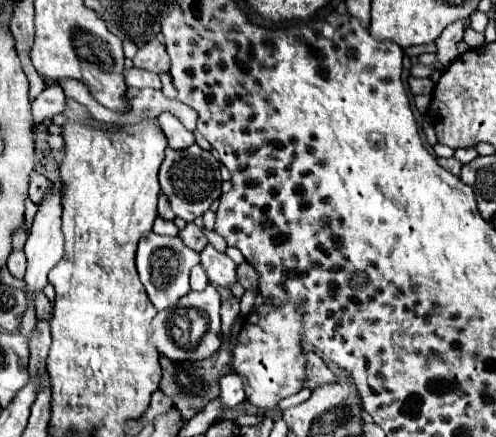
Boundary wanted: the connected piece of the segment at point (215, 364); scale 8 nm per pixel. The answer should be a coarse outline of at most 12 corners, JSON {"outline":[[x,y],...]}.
{"outline":[[243,322],[201,362],[159,358],[161,390],[183,418],[219,394]]}

